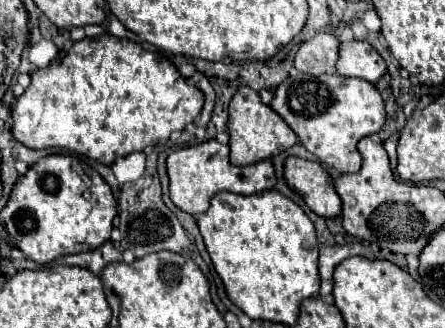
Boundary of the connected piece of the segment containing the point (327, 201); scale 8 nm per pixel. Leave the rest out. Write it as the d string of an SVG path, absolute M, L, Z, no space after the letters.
M289 157L285 161L285 181L291 189L299 191L307 207L319 217L341 215L343 203L335 191L333 177L317 163L299 157Z

